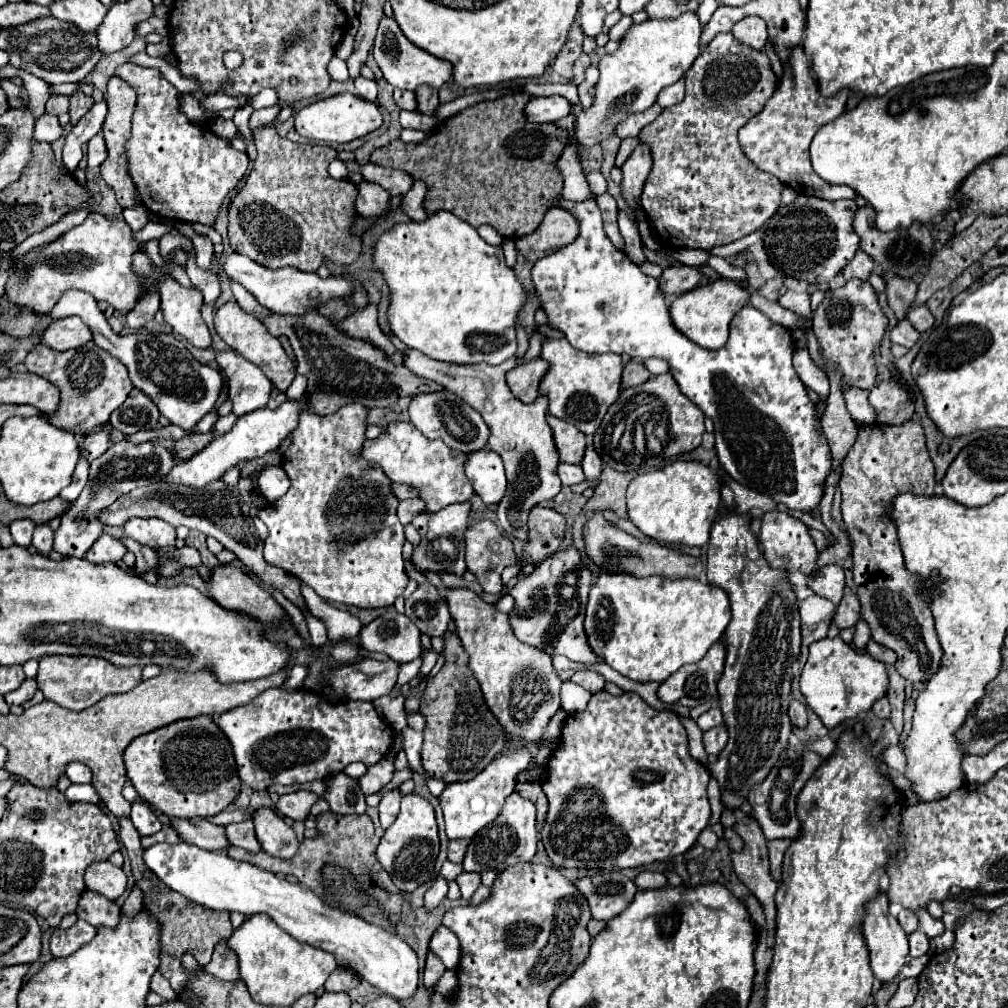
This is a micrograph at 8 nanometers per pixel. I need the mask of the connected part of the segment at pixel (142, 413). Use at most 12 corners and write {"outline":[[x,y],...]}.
{"outline":[[140,389],[112,413],[124,435],[158,425],[160,411]]}

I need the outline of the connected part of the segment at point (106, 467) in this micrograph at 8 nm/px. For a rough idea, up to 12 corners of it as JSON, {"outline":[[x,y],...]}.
{"outline":[[162,441],[110,445],[54,533],[84,557],[104,533],[96,513],[162,481],[174,455]]}

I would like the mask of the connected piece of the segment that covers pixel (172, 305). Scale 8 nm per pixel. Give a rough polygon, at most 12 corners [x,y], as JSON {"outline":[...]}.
{"outline":[[166,279],[158,285],[164,321],[196,349],[212,349],[200,317],[202,295]]}

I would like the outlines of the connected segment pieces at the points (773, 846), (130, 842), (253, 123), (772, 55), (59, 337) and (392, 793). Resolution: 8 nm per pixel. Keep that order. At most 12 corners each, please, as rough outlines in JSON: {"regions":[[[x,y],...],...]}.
{"regions":[[[768,841],[770,871],[776,883],[782,875],[782,859],[792,841]],[[130,817],[118,819],[144,909],[160,923],[160,967],[192,1007],[184,953],[202,971],[234,931],[228,913],[178,897],[144,865]],[[280,105],[258,109],[250,117],[250,129],[270,125],[280,115]],[[767,41],[765,53],[770,59],[772,70],[780,79],[782,63],[773,50],[773,44]],[[80,317],[52,321],[40,343],[68,351],[92,341]],[[390,789],[380,801],[380,825],[394,823],[402,793]]]}

